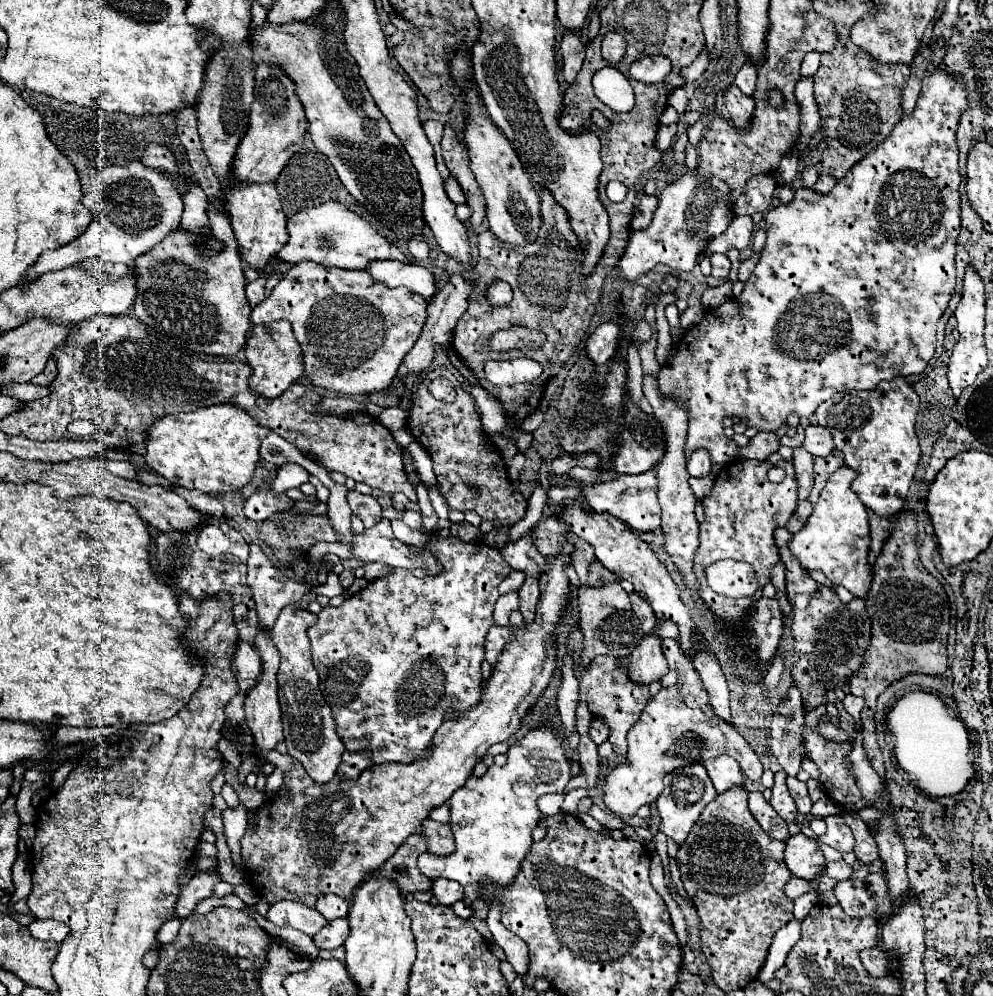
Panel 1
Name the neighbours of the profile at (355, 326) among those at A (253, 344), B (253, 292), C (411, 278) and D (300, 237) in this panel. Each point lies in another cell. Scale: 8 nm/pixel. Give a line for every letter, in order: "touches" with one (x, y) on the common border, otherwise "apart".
A: touches (293, 336)
B: touches (259, 303)
C: touches (397, 286)
D: touches (328, 266)

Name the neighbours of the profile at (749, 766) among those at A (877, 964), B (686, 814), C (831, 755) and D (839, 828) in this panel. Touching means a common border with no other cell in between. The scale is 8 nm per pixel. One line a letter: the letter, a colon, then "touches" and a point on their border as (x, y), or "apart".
A: apart
B: touches (671, 771)
C: apart
D: apart

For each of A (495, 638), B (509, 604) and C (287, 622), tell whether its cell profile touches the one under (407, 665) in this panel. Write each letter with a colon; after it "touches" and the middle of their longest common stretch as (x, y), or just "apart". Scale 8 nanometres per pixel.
A: touches (484, 642)
B: touches (493, 610)
C: touches (319, 685)

